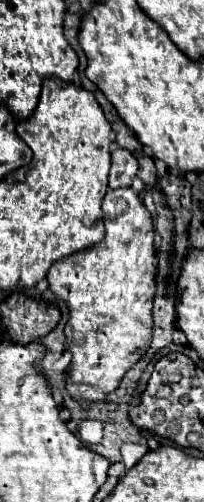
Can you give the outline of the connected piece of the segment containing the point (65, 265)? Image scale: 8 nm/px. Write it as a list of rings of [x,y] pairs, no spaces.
[[[131,188],[107,190],[103,198],[105,214],[105,238],[85,250],[79,250],[67,258],[57,260],[47,274],[51,292],[65,300],[69,308],[69,322],[65,326],[67,350],[71,352],[67,392],[81,404],[95,404],[107,398],[123,380],[123,376],[141,360],[151,346],[153,330],[153,298],[157,294],[157,252],[153,246],[155,226],[151,212],[145,208],[139,194]]]

